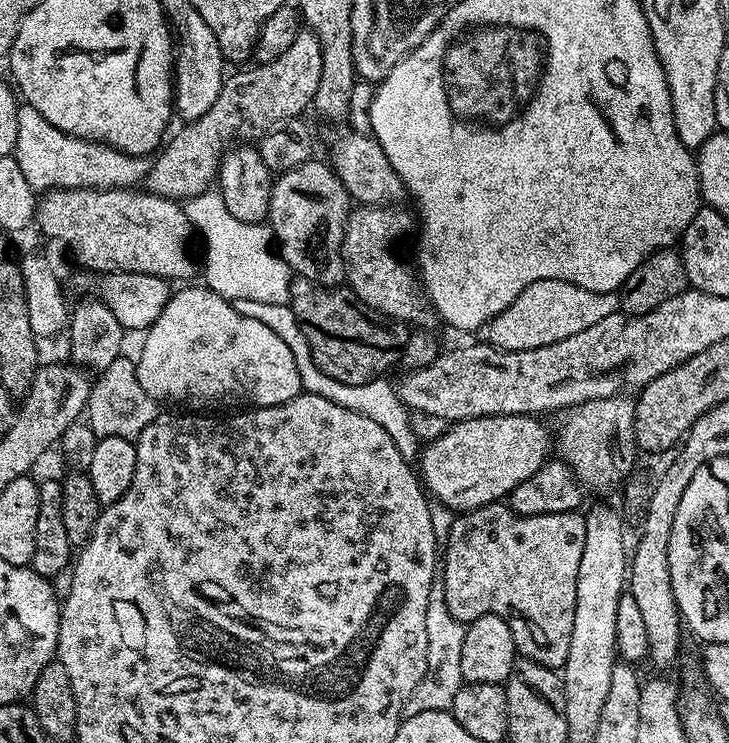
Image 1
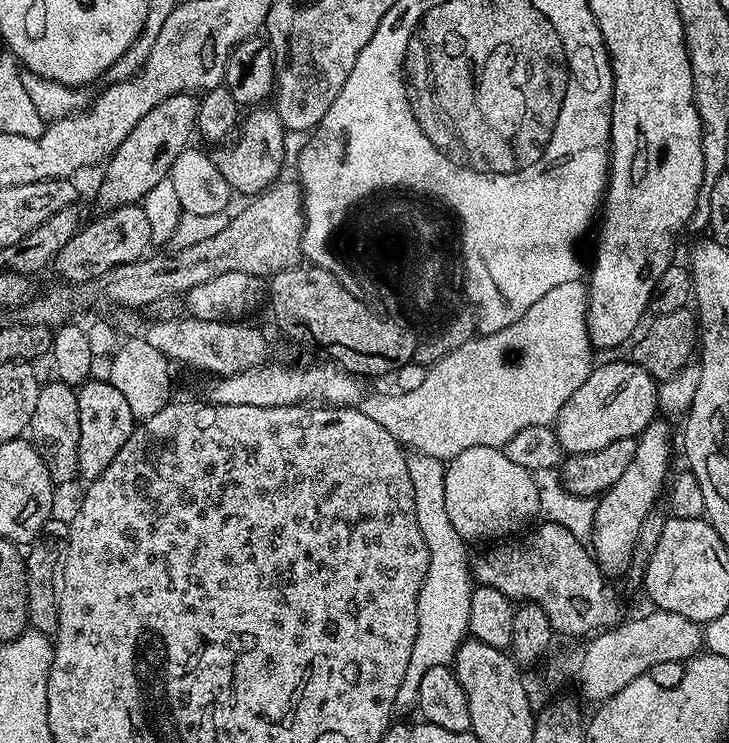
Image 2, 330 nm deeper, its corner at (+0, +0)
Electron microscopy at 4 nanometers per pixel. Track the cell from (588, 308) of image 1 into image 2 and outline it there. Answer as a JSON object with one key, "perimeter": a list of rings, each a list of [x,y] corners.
{"perimeter":[[[583,279],[554,286],[554,290],[538,298],[538,302],[534,302],[518,322],[506,326],[506,330],[473,335],[466,346],[458,346],[458,350],[446,354],[431,365],[420,384],[408,392],[367,393],[358,405],[360,412],[382,426],[401,445],[445,462],[474,446],[503,449],[518,431],[528,426],[551,425],[562,406],[566,406],[566,398],[586,382],[594,367],[594,352],[586,339],[587,298],[588,289]]]}

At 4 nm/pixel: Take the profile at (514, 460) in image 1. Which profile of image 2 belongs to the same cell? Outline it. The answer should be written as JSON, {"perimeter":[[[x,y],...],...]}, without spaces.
{"perimeter":[[[631,359],[597,363],[586,382],[566,398],[566,406],[556,415],[554,429],[563,451],[568,454],[593,452],[610,446],[610,442],[618,442],[618,438],[639,436],[651,420],[657,419],[656,386],[657,381],[650,373]]]}

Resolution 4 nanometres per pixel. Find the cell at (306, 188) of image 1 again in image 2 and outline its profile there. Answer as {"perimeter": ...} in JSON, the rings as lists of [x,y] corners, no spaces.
{"perimeter":[[[256,106],[249,112],[252,113],[249,116],[247,113],[242,120],[240,141],[233,148],[220,146],[217,147],[220,148],[217,152],[211,153],[214,166],[218,166],[218,174],[222,174],[226,178],[233,193],[240,195],[241,192],[244,198],[251,198],[277,183],[278,177],[281,175],[281,173],[279,174],[280,167],[284,164],[284,136],[286,137],[285,126],[278,118],[275,107]]]}

